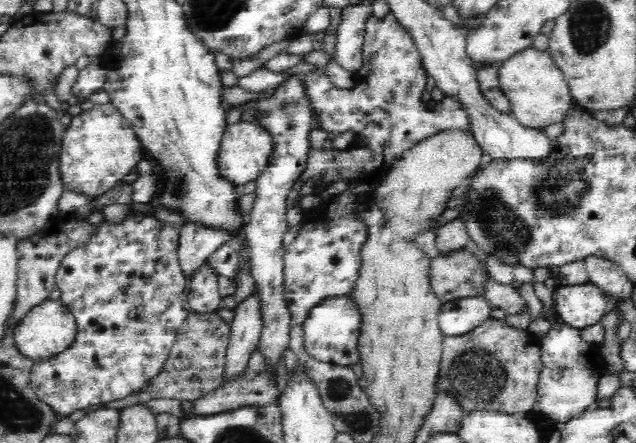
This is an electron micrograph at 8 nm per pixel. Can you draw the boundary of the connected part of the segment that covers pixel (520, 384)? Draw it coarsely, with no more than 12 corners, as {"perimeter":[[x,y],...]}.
{"perimeter":[[490,317],[444,335],[437,393],[536,410],[540,338]]}

